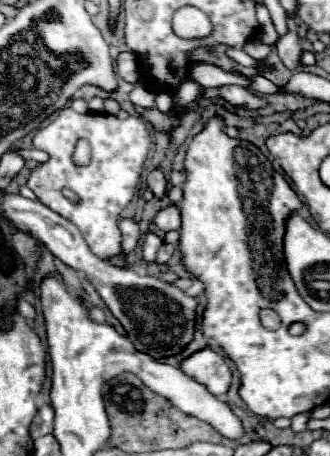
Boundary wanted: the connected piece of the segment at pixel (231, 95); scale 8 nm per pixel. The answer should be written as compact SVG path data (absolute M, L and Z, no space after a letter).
M219 86L219 88L201 88L201 94L205 98L219 98L235 108L245 110L259 110L267 106L267 100L263 96L257 96L241 86Z

